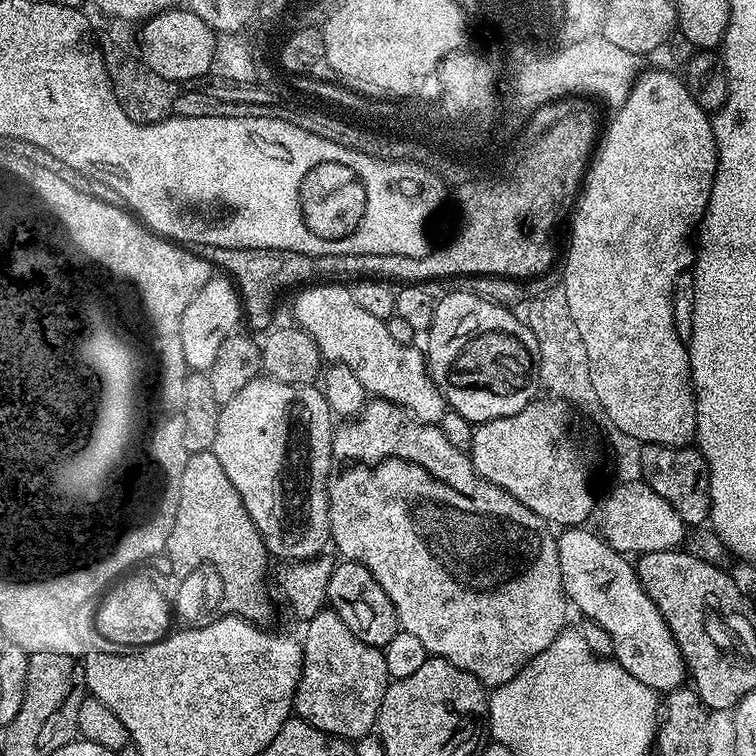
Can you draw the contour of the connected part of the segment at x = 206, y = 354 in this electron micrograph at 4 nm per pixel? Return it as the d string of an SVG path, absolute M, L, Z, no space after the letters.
M223 274L213 275L212 279L206 282L206 286L202 286L194 294L194 298L190 298L190 306L186 306L186 311L182 314L182 358L186 358L188 369L207 373L208 368L214 366L214 357L217 356L222 342L237 331L236 323L241 323L241 320L242 305L235 284Z

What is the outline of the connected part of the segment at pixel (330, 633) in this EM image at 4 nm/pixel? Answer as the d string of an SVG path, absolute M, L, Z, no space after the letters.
M331 610L319 612L313 620L307 621L305 628L308 629L302 635L304 665L300 671L300 684L296 687L295 715L310 726L335 736L343 736L349 742L369 735L376 727L378 710L390 683L383 651L362 642L362 638L355 636L350 626L346 626L346 622L342 622L342 618L338 618L338 614Z

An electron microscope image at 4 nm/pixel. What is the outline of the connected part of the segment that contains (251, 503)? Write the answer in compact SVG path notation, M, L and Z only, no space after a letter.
M261 374L256 379L246 382L230 402L226 402L220 409L218 418L218 430L214 430L214 442L210 451L222 462L222 470L226 470L226 478L234 482L234 490L242 498L258 534L262 538L265 548L268 549L269 557L277 556L280 562L295 562L298 560L310 560L314 556L319 556L325 551L324 547L329 547L332 531L328 521L328 476L332 472L332 434L334 431L334 413L328 409L328 403L323 391L319 387L306 384L287 384L278 382L267 374Z

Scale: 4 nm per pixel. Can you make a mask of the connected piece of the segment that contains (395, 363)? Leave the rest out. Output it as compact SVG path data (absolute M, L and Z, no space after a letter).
M316 282L311 286L304 286L292 300L292 316L297 325L308 332L310 338L318 346L321 357L325 361L342 366L350 366L358 382L362 382L365 393L378 400L388 400L404 409L413 420L422 424L439 425L440 419L446 411L444 395L434 386L428 373L428 361L425 353L416 349L417 345L411 343L403 345L397 339L390 338L385 321L368 313L351 297L349 289L340 282Z

